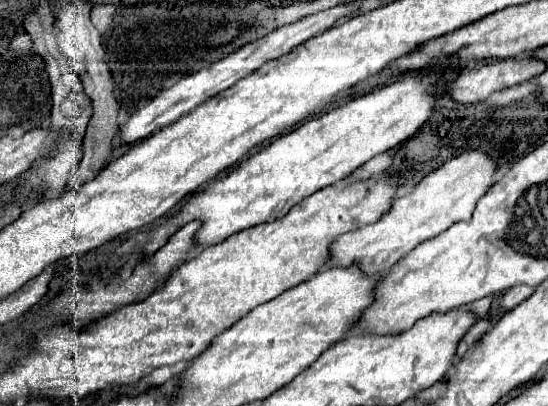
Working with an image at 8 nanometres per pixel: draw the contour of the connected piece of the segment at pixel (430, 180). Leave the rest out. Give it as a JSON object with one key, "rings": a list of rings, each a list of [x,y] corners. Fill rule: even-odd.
{"rings":[[[471,149],[455,159],[441,165],[437,171],[429,173],[413,193],[395,199],[395,205],[377,223],[361,227],[353,233],[339,237],[333,245],[333,259],[339,265],[359,263],[363,273],[385,275],[399,259],[413,251],[419,243],[443,233],[457,221],[471,217],[477,201],[493,187],[497,173],[497,163],[481,149]]]}

